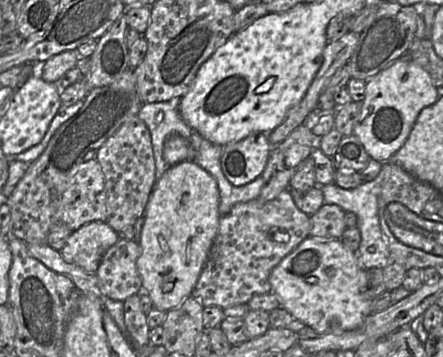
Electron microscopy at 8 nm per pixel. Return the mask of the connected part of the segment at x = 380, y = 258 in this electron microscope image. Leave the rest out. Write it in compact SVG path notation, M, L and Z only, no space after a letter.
M391 161L382 163L382 168L377 177L371 181L363 182L352 189L344 189L336 183L322 185L324 204L335 204L345 212L353 212L357 216L357 227L361 234L361 242L358 248L358 258L364 269L381 268L387 265L389 259L389 247L379 220L379 196L391 171Z

